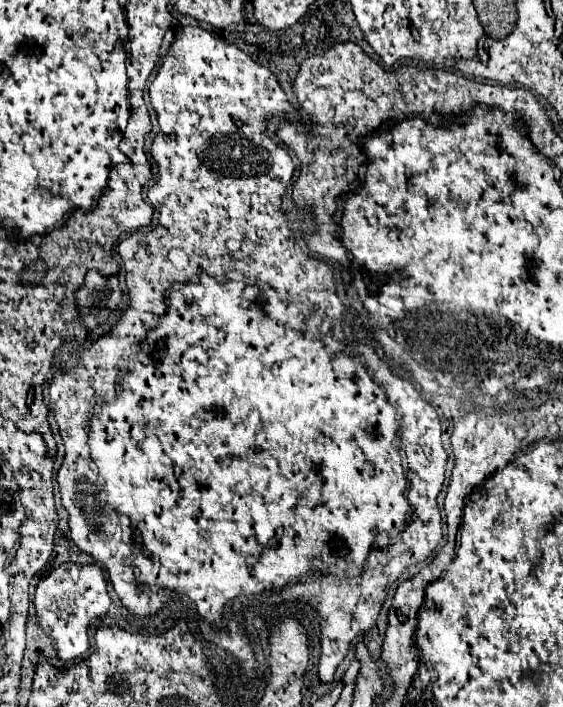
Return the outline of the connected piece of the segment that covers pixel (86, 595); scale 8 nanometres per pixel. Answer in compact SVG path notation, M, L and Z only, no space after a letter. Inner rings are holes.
M65 562L37 584L33 604L37 612L37 626L53 640L57 658L61 662L71 662L81 658L89 650L87 630L93 620L109 612L111 600L101 568L93 564L77 566L73 562Z

